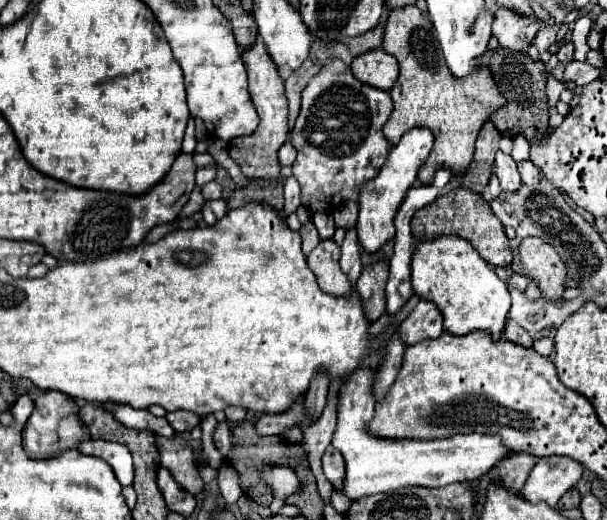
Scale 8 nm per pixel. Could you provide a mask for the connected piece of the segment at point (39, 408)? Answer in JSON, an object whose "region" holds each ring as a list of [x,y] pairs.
{"region":[[[18,381],[20,385],[16,385],[16,393],[26,393],[32,397],[34,401],[34,411],[24,427],[24,451],[32,457],[32,459],[46,459],[46,457],[54,457],[62,451],[68,449],[76,449],[82,441],[82,431],[84,425],[78,417],[78,405],[72,397],[60,393],[60,391],[40,391],[34,385],[28,385],[24,381]]]}

